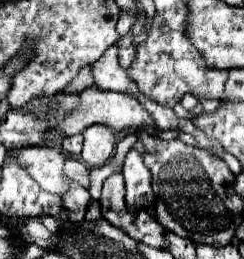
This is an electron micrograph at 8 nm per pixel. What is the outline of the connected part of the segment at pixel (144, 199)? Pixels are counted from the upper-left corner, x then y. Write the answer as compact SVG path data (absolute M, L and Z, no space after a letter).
M132 148L126 154L122 174L126 180L126 202L130 210L136 210L138 206L146 208L148 204L154 202L154 192L150 186L150 170L144 166L138 150Z

